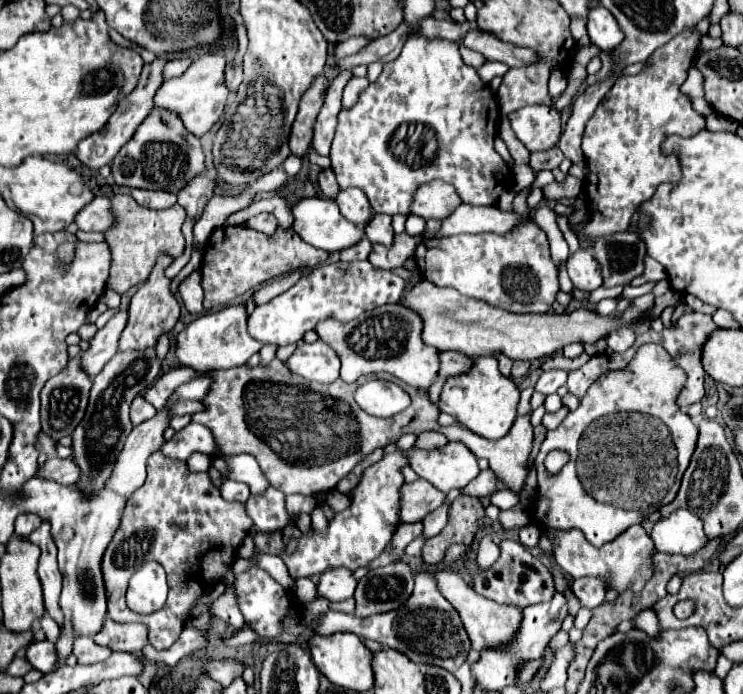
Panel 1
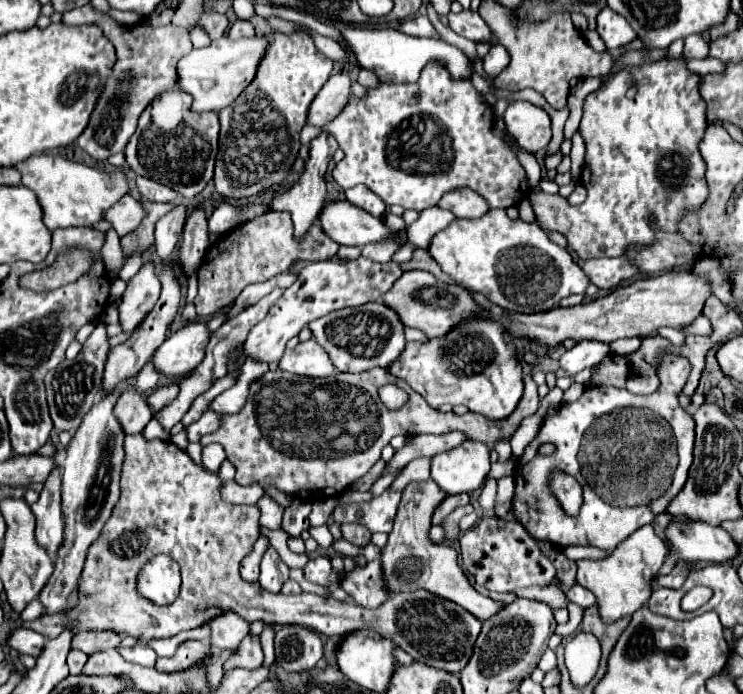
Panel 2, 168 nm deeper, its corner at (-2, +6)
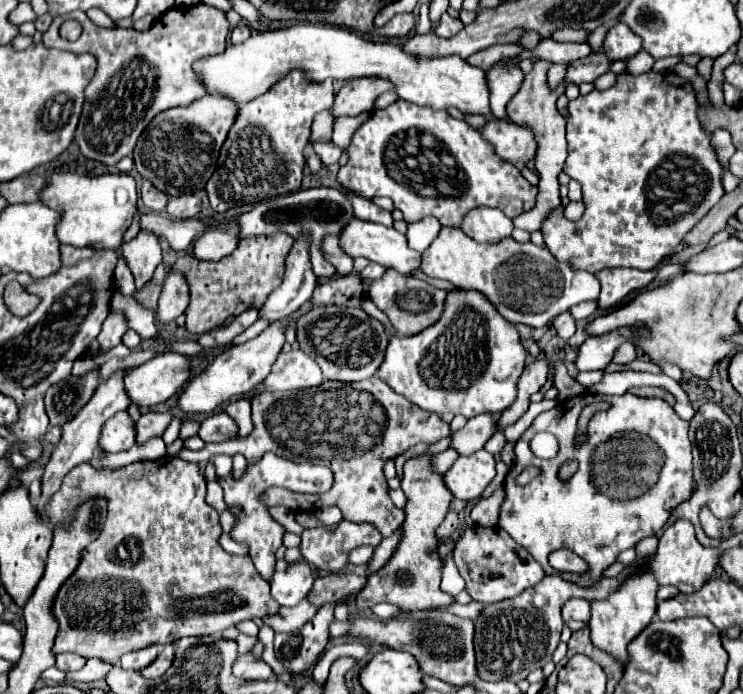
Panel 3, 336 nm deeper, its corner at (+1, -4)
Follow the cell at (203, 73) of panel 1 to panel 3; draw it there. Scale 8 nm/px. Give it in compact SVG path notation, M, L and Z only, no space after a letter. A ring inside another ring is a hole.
M295 24L289 28L279 30L267 30L261 34L251 34L241 44L229 44L227 50L219 56L209 56L199 62L195 62L195 70L199 72L205 88L209 94L219 92L235 100L237 104L245 104L261 94L265 94L279 78L285 78L291 70L301 70L307 80L311 82L323 82L327 78L333 80L353 80L361 76L381 76L389 78L397 86L397 96L409 102L415 102L419 106L431 106L433 110L445 110L449 106L455 106L463 114L479 114L485 118L493 118L491 106L489 106L489 88L487 88L487 76L481 68L475 68L467 64L463 58L447 56L447 58L431 58L431 60L417 60L403 52L401 44L393 42L369 42L357 36L355 32L349 32L339 26L331 24Z

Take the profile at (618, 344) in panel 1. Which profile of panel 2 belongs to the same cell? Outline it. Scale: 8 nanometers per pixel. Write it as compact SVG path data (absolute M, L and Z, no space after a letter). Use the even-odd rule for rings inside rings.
M620 338L610 344L610 350L612 354L630 354L638 350L638 346L640 346L640 338Z

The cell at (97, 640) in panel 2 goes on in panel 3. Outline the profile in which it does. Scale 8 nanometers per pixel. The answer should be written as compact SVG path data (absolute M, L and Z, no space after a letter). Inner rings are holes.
M59 654L55 656L55 666L63 672L69 672L69 670L79 670L85 666L85 658L81 658L79 654Z

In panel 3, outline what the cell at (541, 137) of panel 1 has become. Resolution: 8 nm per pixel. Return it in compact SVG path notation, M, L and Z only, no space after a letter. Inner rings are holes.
M493 118L485 122L483 128L479 128L479 134L485 142L493 146L499 158L515 166L525 166L529 164L529 160L535 158L537 142L533 138L533 132L523 126L515 126L513 122Z

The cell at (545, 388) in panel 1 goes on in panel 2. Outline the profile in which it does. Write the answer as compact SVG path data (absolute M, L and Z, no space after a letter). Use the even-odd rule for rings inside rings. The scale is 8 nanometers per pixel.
M580 342L576 344L572 350L566 350L562 356L560 356L560 368L566 370L570 376L578 374L580 370L584 368L590 368L594 364L598 364L604 356L610 354L610 348L608 344L602 344L602 342Z

